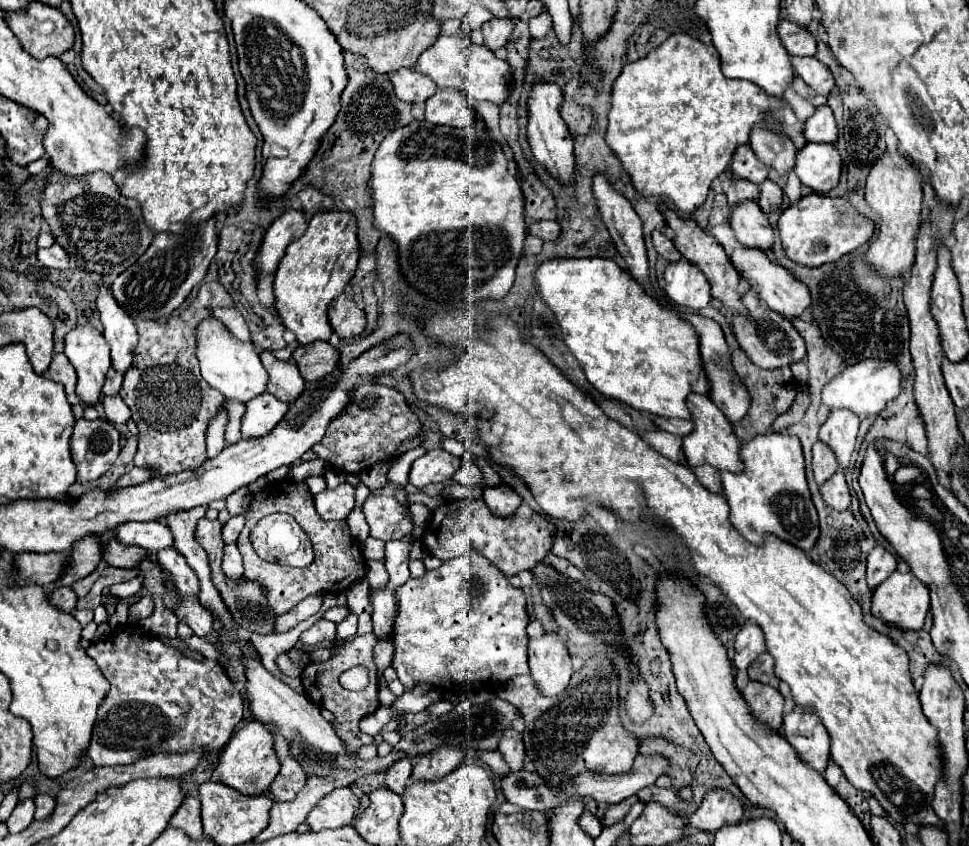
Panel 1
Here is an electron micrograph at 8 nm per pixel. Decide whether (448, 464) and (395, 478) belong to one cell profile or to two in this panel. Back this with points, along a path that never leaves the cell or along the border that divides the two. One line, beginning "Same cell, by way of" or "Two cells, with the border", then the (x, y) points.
Two cells, with the border (408, 483), (409, 472), (411, 466), (413, 465), (413, 462), (417, 460), (417, 458), (424, 456), (428, 451)

